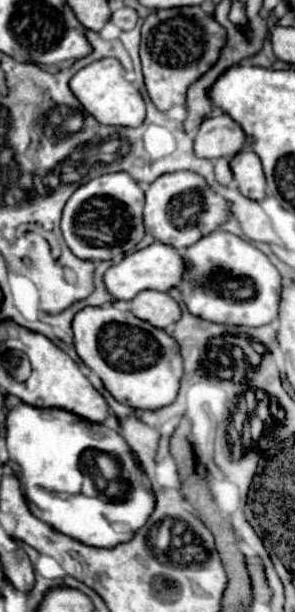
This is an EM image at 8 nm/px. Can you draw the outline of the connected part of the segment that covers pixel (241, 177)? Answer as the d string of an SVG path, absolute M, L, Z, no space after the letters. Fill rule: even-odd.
M246 149L238 153L236 157L232 157L230 165L232 165L234 179L238 181L240 193L252 201L262 201L266 197L264 193L266 179L264 179L264 171L262 171L262 163L258 155Z

